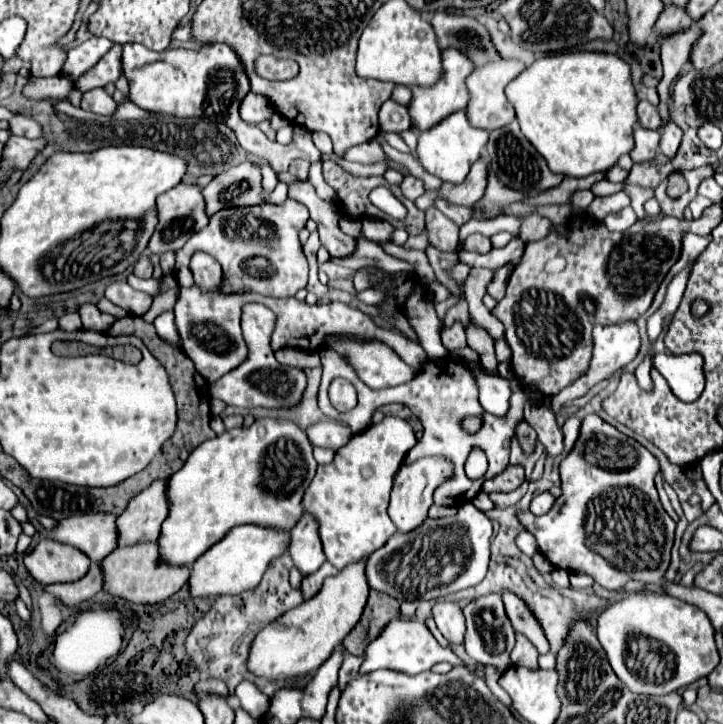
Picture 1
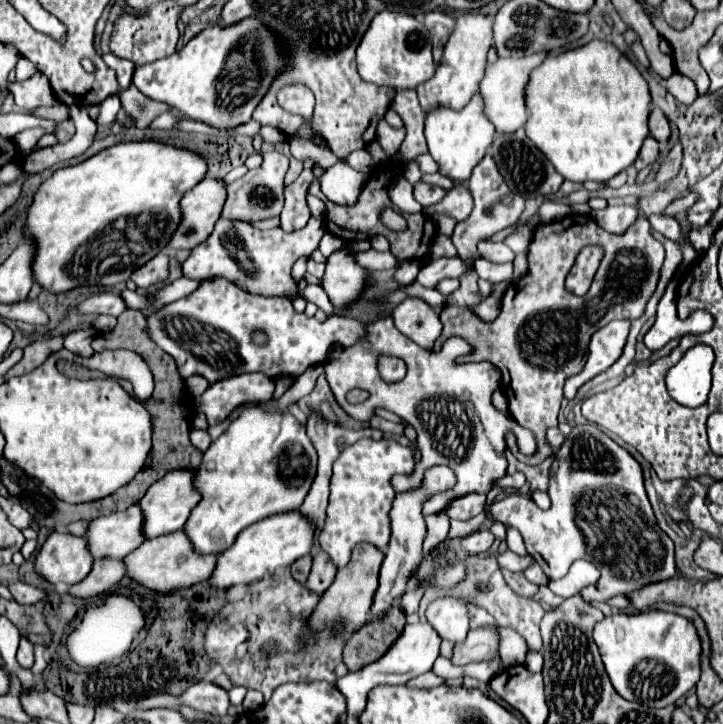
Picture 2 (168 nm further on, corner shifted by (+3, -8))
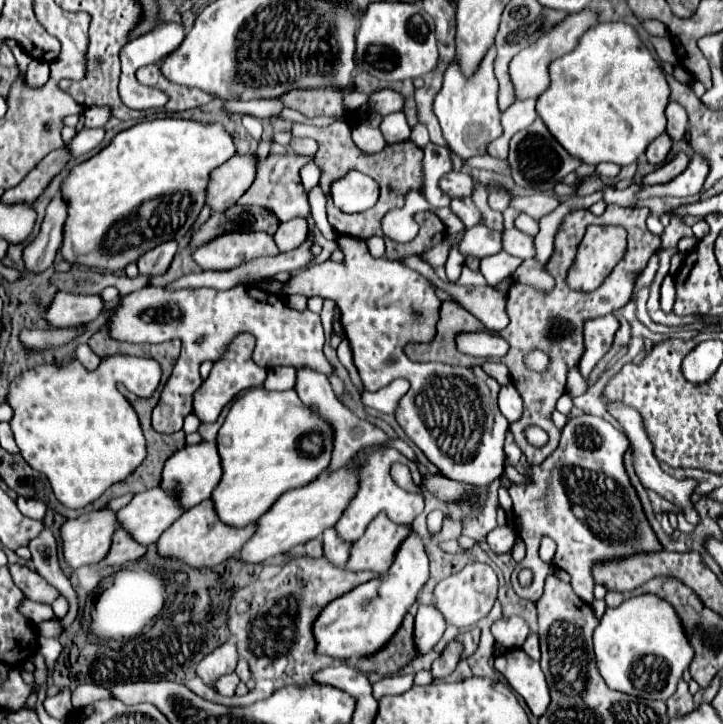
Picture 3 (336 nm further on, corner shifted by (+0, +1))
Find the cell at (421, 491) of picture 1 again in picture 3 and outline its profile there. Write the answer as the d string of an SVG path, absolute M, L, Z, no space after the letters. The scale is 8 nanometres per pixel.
M411 531L399 545L393 565L389 567L385 577L381 575L355 587L353 591L329 603L325 611L321 611L315 623L317 651L351 661L377 651L377 647L385 645L393 637L393 631L397 631L397 627L401 625L403 615L417 599L417 593L425 585L427 577L429 577L429 561L423 537L417 531Z

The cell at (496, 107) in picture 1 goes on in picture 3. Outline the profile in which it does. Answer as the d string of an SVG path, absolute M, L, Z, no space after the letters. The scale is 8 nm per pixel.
M585 9L585 11L579 11L577 15L569 15L563 23L559 23L557 27L553 27L549 33L541 35L533 45L529 45L527 49L519 51L511 63L509 63L509 79L513 83L513 89L515 89L515 99L521 101L521 99L537 99L547 87L549 87L549 73L547 73L547 67L553 59L569 53L575 45L577 45L577 39L595 23L595 13Z

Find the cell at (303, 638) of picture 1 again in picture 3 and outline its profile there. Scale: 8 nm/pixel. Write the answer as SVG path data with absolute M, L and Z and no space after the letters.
M377 515L361 539L351 545L351 555L345 565L347 571L375 571L375 575L385 575L391 567L393 555L409 533L409 527L391 523L387 515Z

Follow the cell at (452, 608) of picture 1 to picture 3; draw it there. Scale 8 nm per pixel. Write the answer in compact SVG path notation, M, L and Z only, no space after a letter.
M469 563L459 573L455 573L451 577L443 579L441 583L437 583L437 587L433 591L433 605L439 609L439 613L443 615L443 619L449 625L455 625L459 629L473 627L493 607L493 603L497 599L497 587L499 587L499 579L489 565Z

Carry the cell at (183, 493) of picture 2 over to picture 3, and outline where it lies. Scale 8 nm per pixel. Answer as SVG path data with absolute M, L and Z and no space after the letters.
M203 441L197 445L187 445L179 449L177 453L171 455L171 459L165 463L163 477L161 477L161 489L175 493L177 499L181 501L181 507L191 509L193 505L199 505L201 501L211 497L211 491L221 479L221 459L217 455L217 445L215 441Z

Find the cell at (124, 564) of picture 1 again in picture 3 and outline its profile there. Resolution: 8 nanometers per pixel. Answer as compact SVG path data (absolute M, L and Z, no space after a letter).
M211 499L195 505L193 509L185 511L159 539L157 539L157 553L161 557L171 557L177 561L187 563L193 569L201 569L201 567L217 567L219 563L231 559L241 547L243 543L253 535L255 525L249 525L245 529L235 529L235 527L225 527L215 511L213 511L213 503Z

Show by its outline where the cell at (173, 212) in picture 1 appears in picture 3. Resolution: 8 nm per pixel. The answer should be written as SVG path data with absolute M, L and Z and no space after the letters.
M235 155L219 165L207 183L207 201L213 213L223 213L237 203L253 181L257 159L253 155Z

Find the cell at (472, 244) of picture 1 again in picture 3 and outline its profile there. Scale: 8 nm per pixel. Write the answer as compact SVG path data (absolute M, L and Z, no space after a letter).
M507 229L503 231L503 251L509 255L515 255L519 259L529 259L535 255L533 251L533 239L517 229Z

